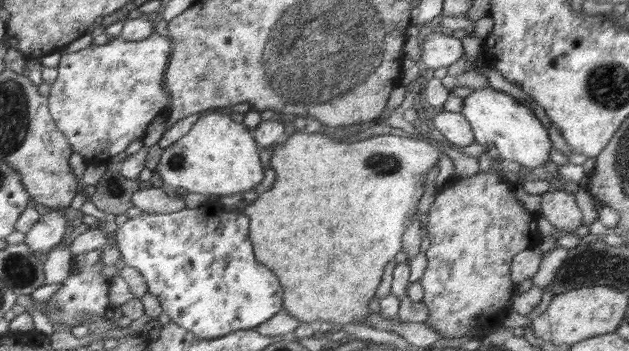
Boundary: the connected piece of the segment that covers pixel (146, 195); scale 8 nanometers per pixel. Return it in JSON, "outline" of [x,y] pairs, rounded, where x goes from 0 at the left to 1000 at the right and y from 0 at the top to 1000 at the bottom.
{"outline":[[[235,536],[223,541],[210,558],[210,584],[227,607],[275,610],[293,598],[293,570],[286,561],[273,564],[256,536]]]}

